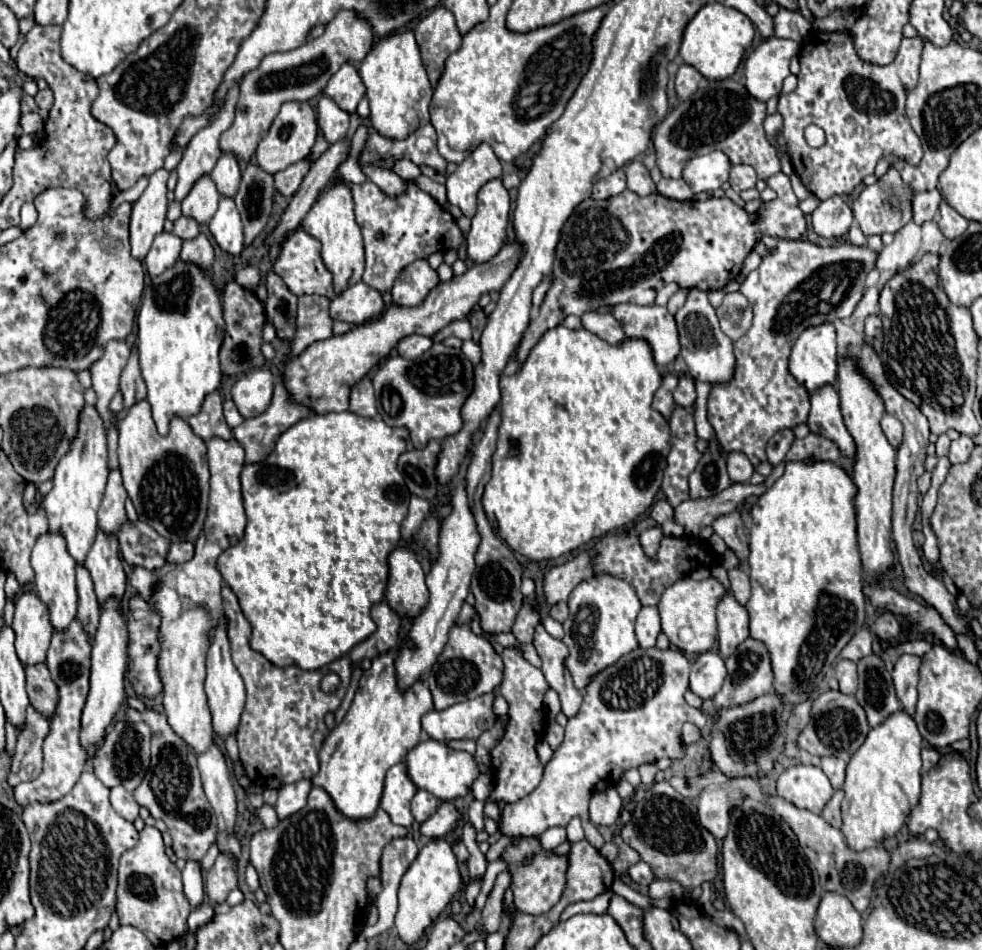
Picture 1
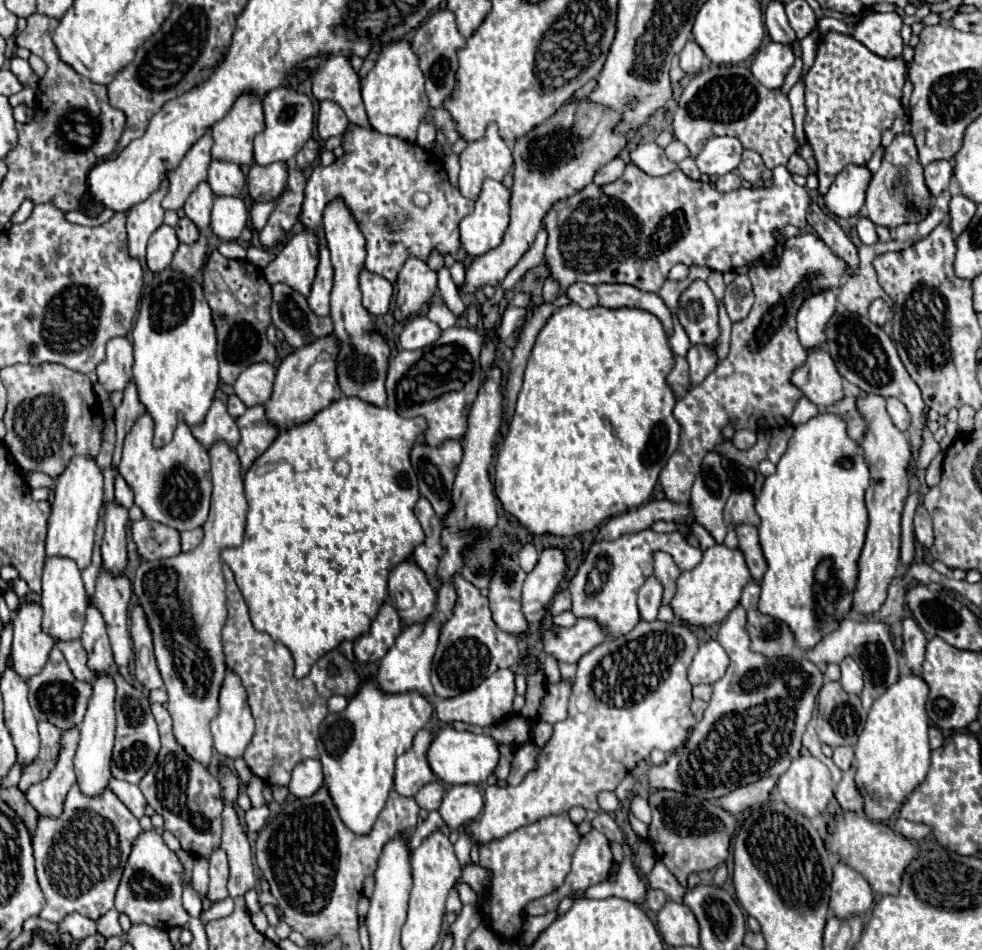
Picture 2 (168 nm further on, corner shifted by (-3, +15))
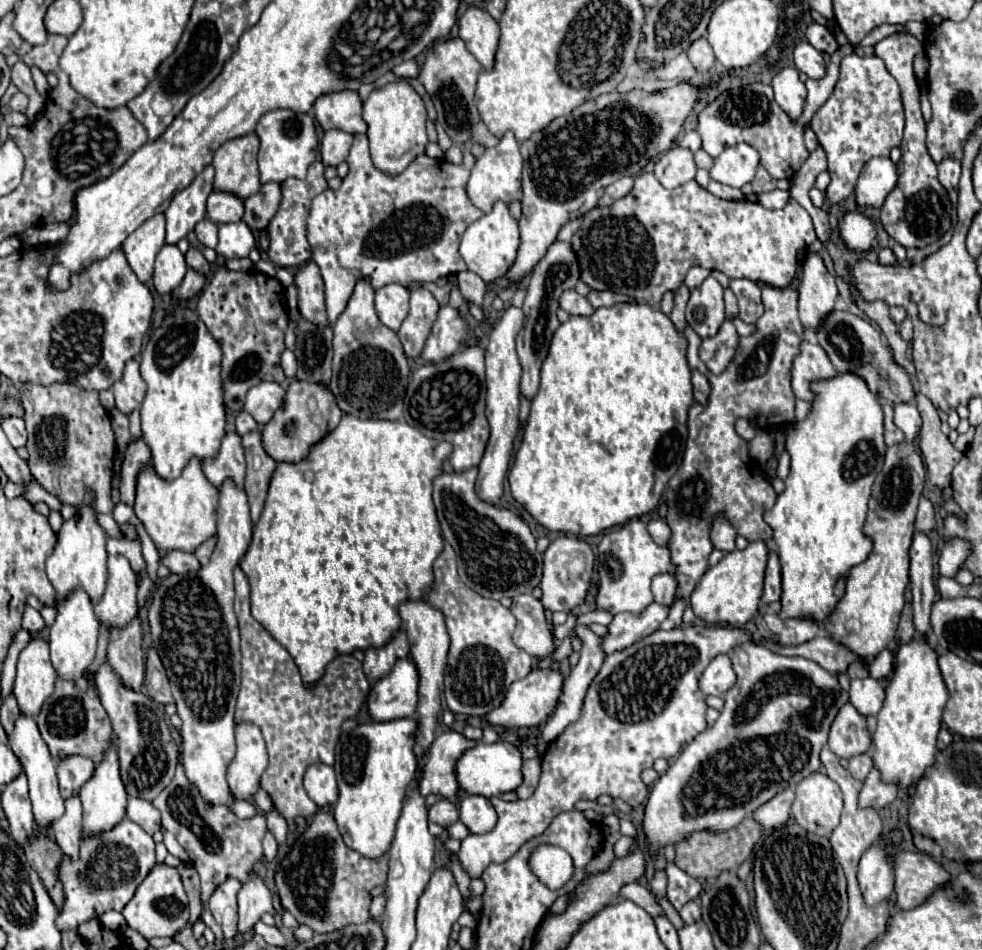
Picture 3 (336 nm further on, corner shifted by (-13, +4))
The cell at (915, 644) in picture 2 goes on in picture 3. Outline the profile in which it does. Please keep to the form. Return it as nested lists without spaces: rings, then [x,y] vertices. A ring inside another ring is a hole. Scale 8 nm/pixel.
[[[915,533],[909,549],[909,579],[913,593],[913,623],[919,633],[931,633],[931,605],[935,601],[935,583],[933,583],[933,547],[925,533]]]

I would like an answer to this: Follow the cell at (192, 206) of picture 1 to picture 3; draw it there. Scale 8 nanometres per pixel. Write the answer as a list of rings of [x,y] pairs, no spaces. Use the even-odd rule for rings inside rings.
[[[203,219],[195,225],[195,235],[197,235],[197,241],[205,247],[217,247],[217,225],[211,223],[209,219]]]

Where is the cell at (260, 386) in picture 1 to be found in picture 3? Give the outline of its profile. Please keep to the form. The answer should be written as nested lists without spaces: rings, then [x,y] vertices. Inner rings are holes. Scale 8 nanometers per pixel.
[[[263,381],[263,383],[255,385],[253,389],[249,389],[247,401],[245,401],[245,411],[259,425],[265,425],[275,415],[275,411],[283,405],[283,397],[285,397],[285,389],[279,383]]]

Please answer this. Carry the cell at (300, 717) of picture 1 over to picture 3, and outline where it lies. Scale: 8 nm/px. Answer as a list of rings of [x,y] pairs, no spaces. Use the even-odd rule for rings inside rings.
[[[235,567],[235,593],[243,653],[243,681],[237,697],[235,723],[255,723],[261,729],[269,753],[269,767],[263,773],[261,787],[287,821],[289,833],[295,833],[295,817],[311,819],[319,809],[303,789],[303,773],[319,761],[327,765],[335,763],[335,743],[341,735],[341,723],[357,717],[369,695],[369,681],[353,655],[339,655],[327,665],[325,675],[311,689],[305,687],[289,651],[253,619],[249,609],[249,579],[241,567]]]

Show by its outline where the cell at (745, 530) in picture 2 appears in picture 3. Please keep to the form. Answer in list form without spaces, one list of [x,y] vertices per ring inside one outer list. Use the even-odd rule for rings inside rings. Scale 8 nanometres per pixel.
[[[769,551],[767,571],[765,571],[765,591],[763,591],[763,603],[773,603],[781,599],[781,565],[775,551]]]

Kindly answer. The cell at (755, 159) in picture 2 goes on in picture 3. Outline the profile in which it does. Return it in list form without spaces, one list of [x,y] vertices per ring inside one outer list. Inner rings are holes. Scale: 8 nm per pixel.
[[[759,167],[751,185],[753,185],[753,193],[765,193],[765,191],[773,191],[777,181],[763,167]]]

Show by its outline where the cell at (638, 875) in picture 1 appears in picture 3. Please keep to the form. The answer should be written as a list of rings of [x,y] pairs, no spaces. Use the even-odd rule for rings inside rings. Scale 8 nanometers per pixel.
[[[689,901],[687,905],[683,905],[683,909],[679,911],[679,915],[683,917],[685,923],[695,923],[701,919],[701,907],[695,901]]]

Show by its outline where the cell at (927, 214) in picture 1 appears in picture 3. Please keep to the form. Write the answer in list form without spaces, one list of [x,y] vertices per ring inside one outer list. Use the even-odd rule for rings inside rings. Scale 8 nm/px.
[[[943,159],[939,163],[939,181],[945,189],[955,189],[959,183],[961,165],[957,159]]]

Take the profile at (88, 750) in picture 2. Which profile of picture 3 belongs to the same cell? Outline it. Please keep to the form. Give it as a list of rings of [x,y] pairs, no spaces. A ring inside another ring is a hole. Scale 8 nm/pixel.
[[[113,741],[113,747],[105,751],[105,759],[97,763],[93,777],[81,787],[79,797],[83,803],[83,831],[87,835],[101,835],[103,831],[111,831],[111,827],[115,827],[125,817],[127,793],[119,777],[119,757],[115,749],[115,741]]]

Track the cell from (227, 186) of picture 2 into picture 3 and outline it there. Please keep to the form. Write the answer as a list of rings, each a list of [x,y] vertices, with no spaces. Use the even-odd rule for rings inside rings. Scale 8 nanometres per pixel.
[[[213,191],[207,199],[207,219],[215,225],[237,223],[243,217],[243,201],[231,193]]]

